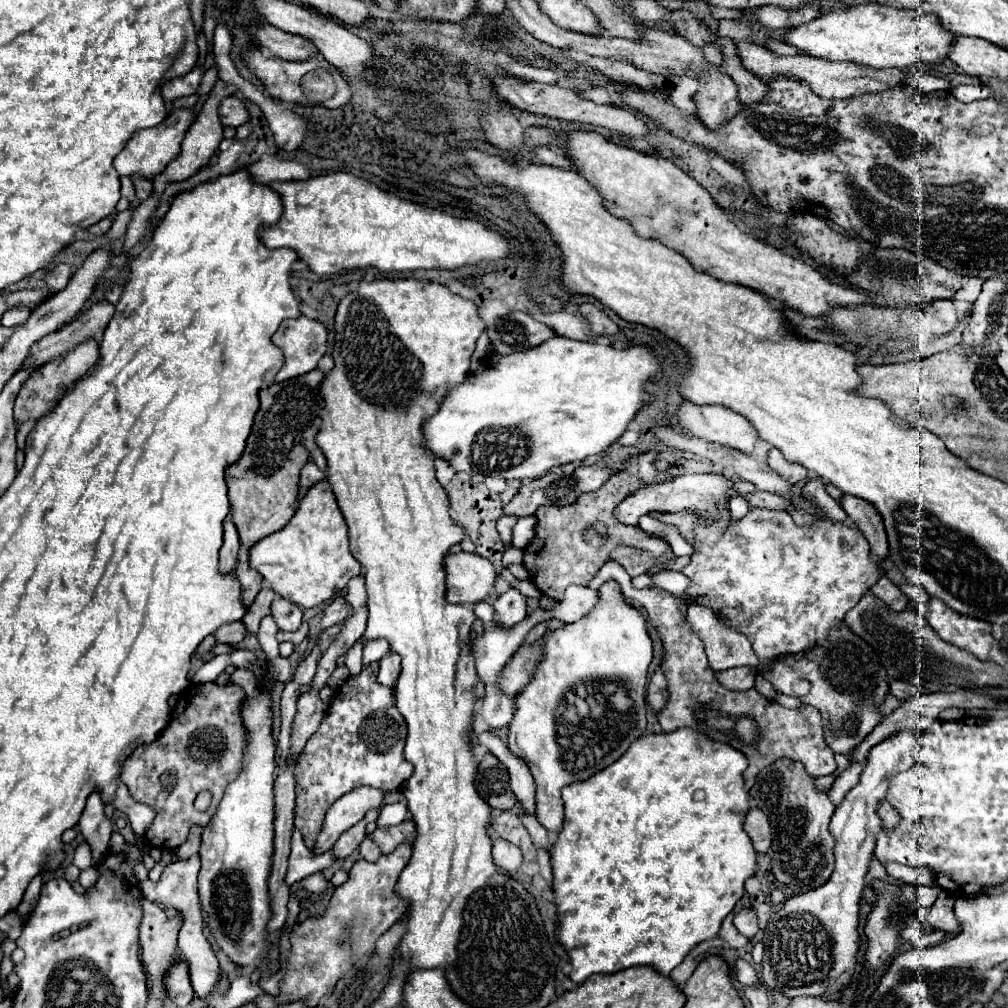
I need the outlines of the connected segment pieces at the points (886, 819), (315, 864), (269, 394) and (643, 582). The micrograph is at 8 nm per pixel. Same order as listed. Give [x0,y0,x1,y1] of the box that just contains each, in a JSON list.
[[878,802,900,830],[284,830,336,886],[226,370,324,606],[632,570,690,598]]

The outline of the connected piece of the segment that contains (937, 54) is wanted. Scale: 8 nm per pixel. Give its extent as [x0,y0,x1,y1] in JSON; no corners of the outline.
[784,4,954,68]

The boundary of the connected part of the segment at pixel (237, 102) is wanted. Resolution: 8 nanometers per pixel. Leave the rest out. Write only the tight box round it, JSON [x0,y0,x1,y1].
[218,96,248,128]

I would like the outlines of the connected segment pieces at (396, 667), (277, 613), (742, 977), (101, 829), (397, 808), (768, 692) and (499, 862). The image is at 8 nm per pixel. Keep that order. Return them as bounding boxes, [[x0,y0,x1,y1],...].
[[378,652,400,688],[270,598,302,632],[736,960,762,986],[78,792,112,868],[376,802,408,826],[754,674,778,700],[492,838,522,872]]

